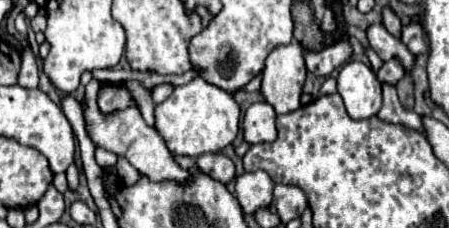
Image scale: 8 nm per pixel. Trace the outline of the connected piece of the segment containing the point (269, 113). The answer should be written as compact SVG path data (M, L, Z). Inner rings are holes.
M253 103L243 117L243 131L247 143L263 143L263 141L275 141L277 139L277 127L275 127L275 109L267 103Z

